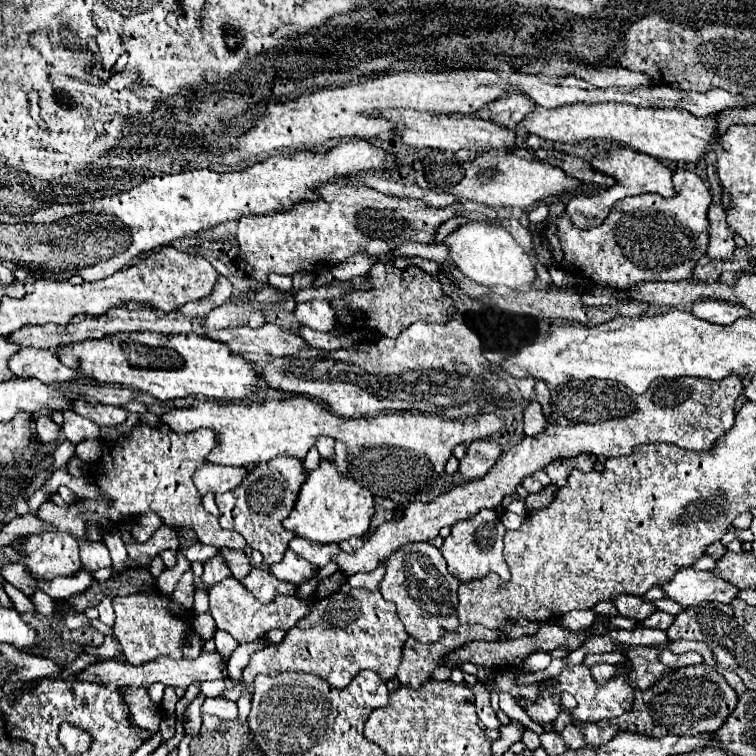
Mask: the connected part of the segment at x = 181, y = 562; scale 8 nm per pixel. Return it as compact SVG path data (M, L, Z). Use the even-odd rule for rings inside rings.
M178 554L178 564L176 564L174 568L166 568L166 570L160 574L160 578L156 580L156 584L158 584L160 592L164 592L166 596L172 596L174 586L178 584L180 576L188 570L188 566L190 566L190 562L188 562L182 554Z

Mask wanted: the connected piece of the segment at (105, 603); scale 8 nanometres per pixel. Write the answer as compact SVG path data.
M104 598L100 604L98 604L98 612L100 612L100 620L106 624L106 626L114 626L114 608L112 608L112 602L110 598Z

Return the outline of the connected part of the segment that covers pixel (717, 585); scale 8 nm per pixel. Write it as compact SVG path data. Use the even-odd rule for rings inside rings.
M680 568L676 576L662 586L668 598L676 600L682 606L696 606L702 602L732 602L740 588L730 584L728 580L716 576L714 572L700 572L694 568Z

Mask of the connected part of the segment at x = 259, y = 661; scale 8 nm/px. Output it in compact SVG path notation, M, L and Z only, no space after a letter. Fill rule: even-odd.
M352 588L348 594L338 592L314 604L310 614L290 628L280 644L252 654L250 664L244 668L242 684L238 684L234 692L240 694L242 688L252 692L252 682L258 674L276 676L284 670L318 674L334 688L346 688L362 670L374 670L388 682L398 672L406 638L408 634L396 614L396 606L384 600L378 590Z

